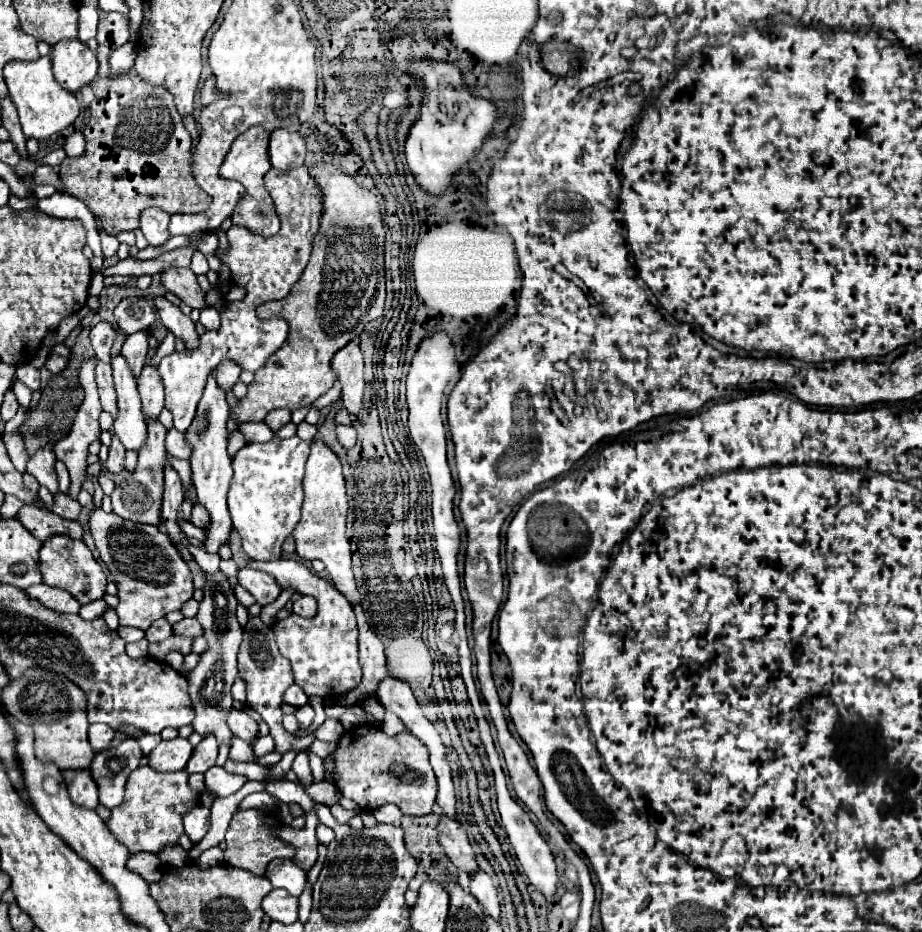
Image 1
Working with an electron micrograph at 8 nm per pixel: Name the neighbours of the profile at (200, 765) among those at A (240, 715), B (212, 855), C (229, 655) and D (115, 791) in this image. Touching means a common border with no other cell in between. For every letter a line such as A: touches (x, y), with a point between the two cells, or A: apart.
A: apart
B: apart
C: touches (214, 735)
D: apart

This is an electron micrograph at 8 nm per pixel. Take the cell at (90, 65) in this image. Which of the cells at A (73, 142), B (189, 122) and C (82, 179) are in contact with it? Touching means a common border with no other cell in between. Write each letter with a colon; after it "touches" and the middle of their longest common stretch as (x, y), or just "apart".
A: apart
B: apart
C: touches (97, 69)

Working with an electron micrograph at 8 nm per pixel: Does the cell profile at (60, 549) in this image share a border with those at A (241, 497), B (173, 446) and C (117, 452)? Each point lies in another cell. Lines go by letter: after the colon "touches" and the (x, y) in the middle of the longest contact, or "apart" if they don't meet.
A: apart
B: apart
C: apart

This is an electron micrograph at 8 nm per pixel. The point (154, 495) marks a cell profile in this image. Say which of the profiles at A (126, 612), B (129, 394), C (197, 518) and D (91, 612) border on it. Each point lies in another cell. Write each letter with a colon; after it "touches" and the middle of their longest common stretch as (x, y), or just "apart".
A: touches (134, 522)
B: touches (146, 436)
C: apart
D: apart

